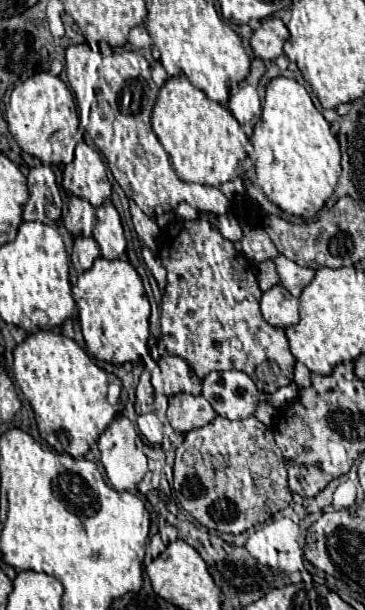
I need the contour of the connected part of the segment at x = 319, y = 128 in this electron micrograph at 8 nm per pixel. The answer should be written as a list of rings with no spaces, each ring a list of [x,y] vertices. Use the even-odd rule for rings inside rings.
[[[287,77],[269,81],[263,113],[255,125],[251,145],[255,149],[257,181],[269,201],[289,215],[313,219],[333,195],[339,181],[341,153],[337,137],[331,133],[329,123],[321,111],[317,111],[303,85]]]

